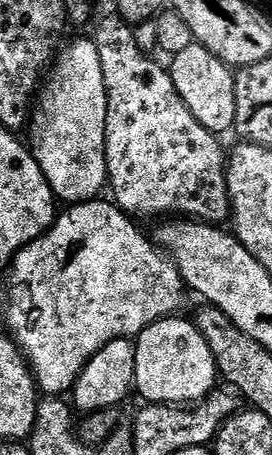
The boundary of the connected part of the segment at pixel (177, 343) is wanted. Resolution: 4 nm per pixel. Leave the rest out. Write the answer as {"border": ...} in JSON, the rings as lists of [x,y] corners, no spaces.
{"border":[[[184,316],[164,317],[162,321],[148,325],[137,338],[135,344],[135,389],[146,397],[146,402],[170,407],[189,407],[198,401],[205,400],[219,385],[217,360],[207,343],[207,339],[197,330],[192,320],[184,321]]]}

